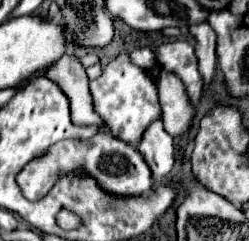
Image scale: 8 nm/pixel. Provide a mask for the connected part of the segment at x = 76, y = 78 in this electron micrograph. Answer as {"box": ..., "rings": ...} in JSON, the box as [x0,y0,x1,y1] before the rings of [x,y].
{"box":[46,54,104,128],"rings":[[[64,54],[54,66],[48,68],[46,76],[54,80],[68,96],[70,116],[76,126],[98,124],[98,128],[104,128],[104,120],[100,120],[100,116],[96,116],[96,110],[92,108],[92,94],[88,88],[86,70],[76,58]]]}

